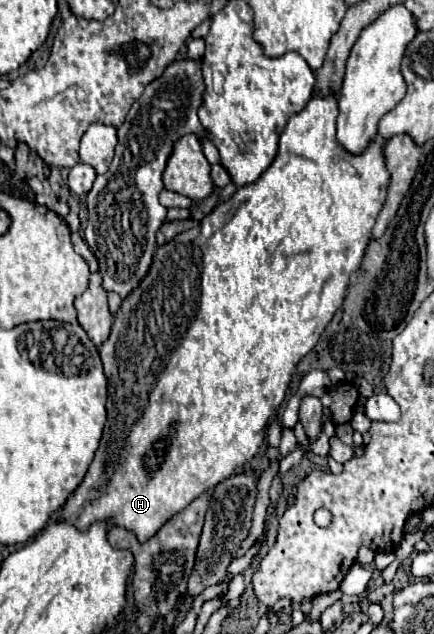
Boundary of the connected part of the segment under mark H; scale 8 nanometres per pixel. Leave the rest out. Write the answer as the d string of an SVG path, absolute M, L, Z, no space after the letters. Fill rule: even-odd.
M315 93L303 111L289 117L287 127L279 139L279 151L277 151L275 161L255 183L239 187L237 193L231 199L217 205L201 221L199 227L193 227L193 229L177 235L173 241L169 241L167 245L157 249L151 271L141 281L141 285L123 301L121 311L117 313L117 317L113 321L111 335L99 349L101 361L105 367L105 375L109 381L107 423L105 423L101 445L95 453L95 459L93 459L85 479L81 481L81 485L69 495L67 503L63 505L61 519L73 523L81 531L87 531L89 525L95 521L113 521L115 525L121 525L121 527L127 527L129 531L133 531L139 541L147 541L151 535L155 535L155 531L159 531L159 527L163 527L163 523L167 523L167 519L171 519L171 515L179 513L203 491L213 489L217 483L231 477L239 467L243 467L249 459L253 459L253 455L257 453L259 445L265 439L265 429L269 425L271 415L275 415L275 407L281 407L281 403L285 399L285 393L287 393L287 387L291 383L291 375L295 373L297 363L315 347L323 329L333 319L335 311L341 307L349 279L359 269L359 265L365 257L365 249L371 241L371 229L385 203L387 189L391 183L391 175L387 171L385 155L383 155L385 141L373 139L365 147L365 151L359 155L345 151L337 141L337 129L335 129L337 115L339 115L337 95L329 93L323 97L323 95ZM173 421L177 421L179 427L175 433L175 441L171 443L171 447L167 447L165 463L157 473L149 473L143 467L143 457L153 447L155 439L161 439L163 435L167 435L167 427Z

